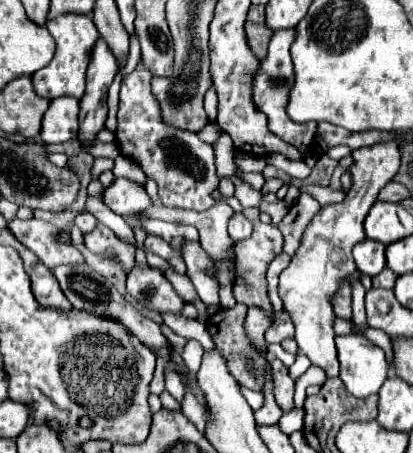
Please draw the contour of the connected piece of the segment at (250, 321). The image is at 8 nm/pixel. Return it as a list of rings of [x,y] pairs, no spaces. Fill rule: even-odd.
[[[250,307],[248,315],[246,315],[246,333],[250,337],[250,341],[262,351],[262,355],[266,355],[266,341],[264,341],[264,331],[272,325],[272,319],[260,311]]]

